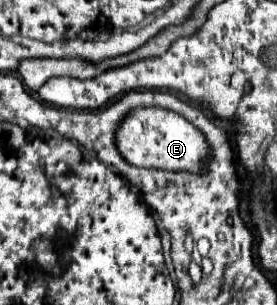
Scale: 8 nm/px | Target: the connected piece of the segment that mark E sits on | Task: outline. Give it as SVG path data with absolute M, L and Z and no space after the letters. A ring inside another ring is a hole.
M140 108L130 112L130 116L118 128L116 146L126 162L134 166L162 170L200 172L204 168L202 160L208 156L208 144L202 132L188 124L182 116L162 108Z

